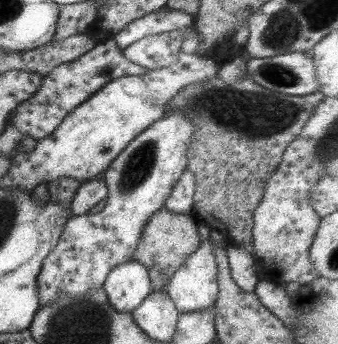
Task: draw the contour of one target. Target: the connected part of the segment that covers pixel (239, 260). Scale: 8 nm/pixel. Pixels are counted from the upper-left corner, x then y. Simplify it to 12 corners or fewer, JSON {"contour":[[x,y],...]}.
{"contour":[[225,248],[230,277],[253,292],[259,277],[244,249]]}

